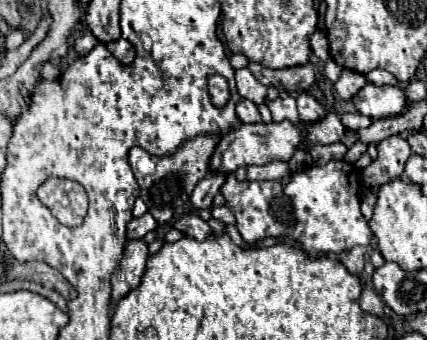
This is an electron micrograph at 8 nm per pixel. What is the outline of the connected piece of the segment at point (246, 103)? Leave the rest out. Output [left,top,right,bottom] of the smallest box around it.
[237,99,261,123]

